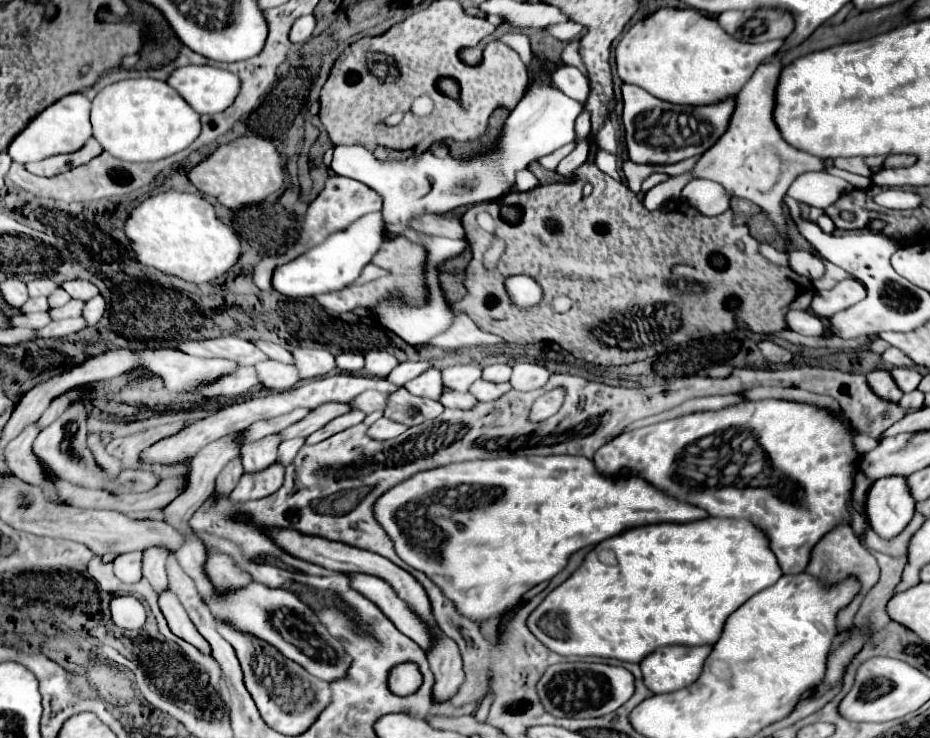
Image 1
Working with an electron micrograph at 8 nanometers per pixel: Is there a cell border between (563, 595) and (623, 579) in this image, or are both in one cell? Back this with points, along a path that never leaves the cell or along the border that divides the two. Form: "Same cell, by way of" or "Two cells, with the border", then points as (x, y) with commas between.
Same cell, by way of (614, 587)

